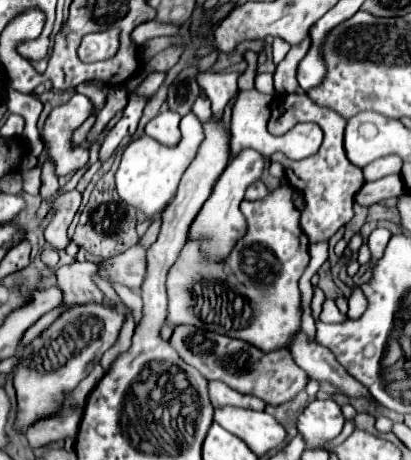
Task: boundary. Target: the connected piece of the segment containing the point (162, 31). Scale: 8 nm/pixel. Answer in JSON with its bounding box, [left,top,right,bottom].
[131,21,179,47]

